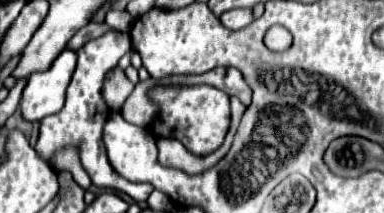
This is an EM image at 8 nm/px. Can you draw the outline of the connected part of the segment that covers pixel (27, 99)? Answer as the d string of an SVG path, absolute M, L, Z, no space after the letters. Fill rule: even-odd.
M64 49L46 71L36 71L28 77L20 101L24 119L34 123L64 107L64 95L74 67L76 53L72 49Z

